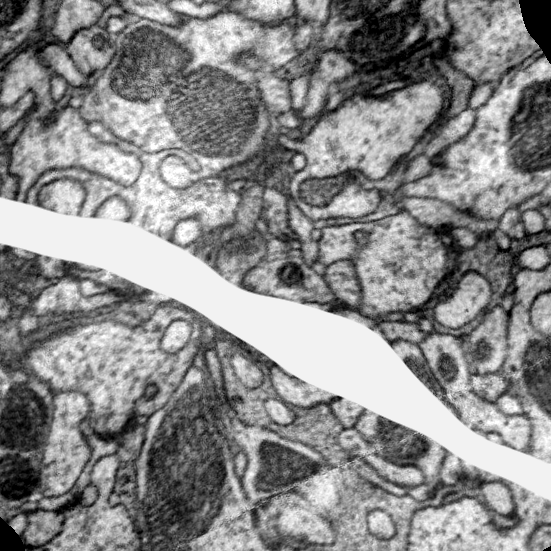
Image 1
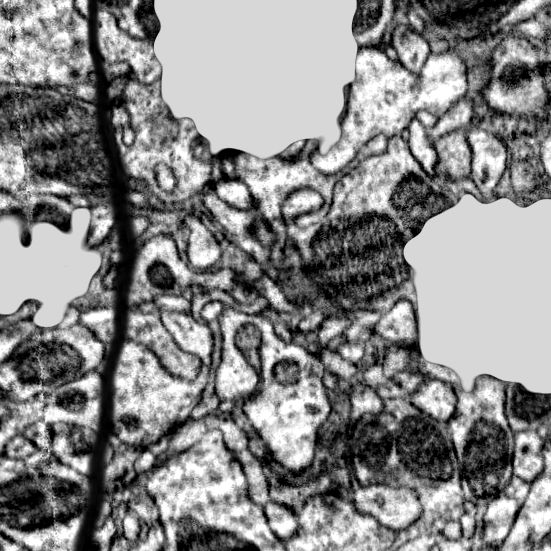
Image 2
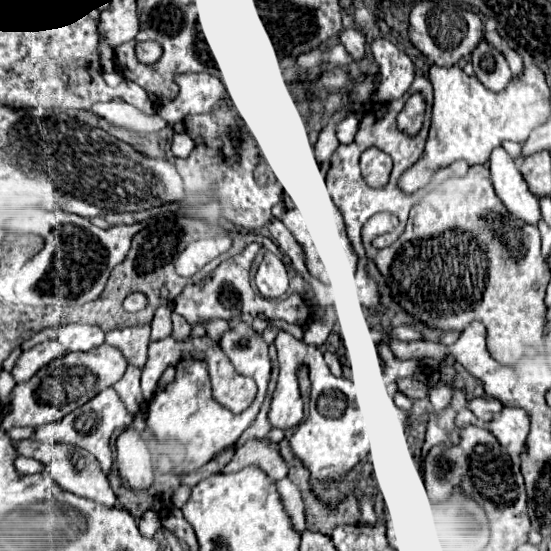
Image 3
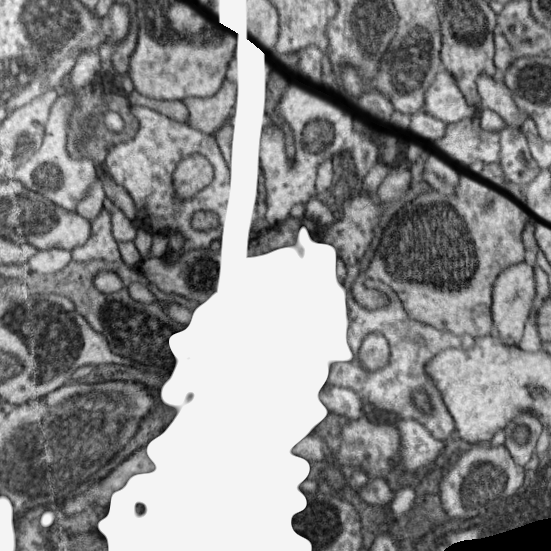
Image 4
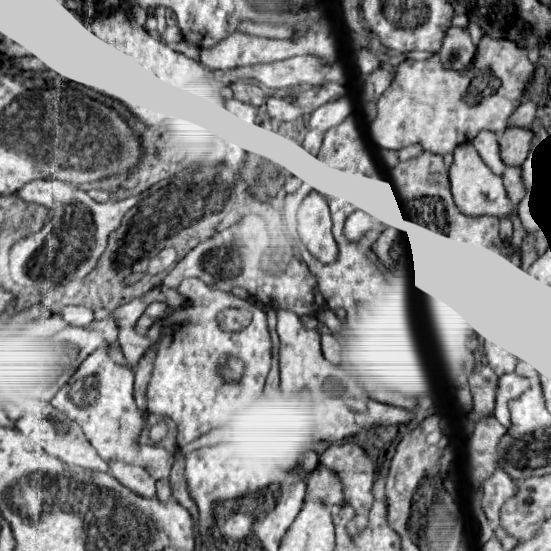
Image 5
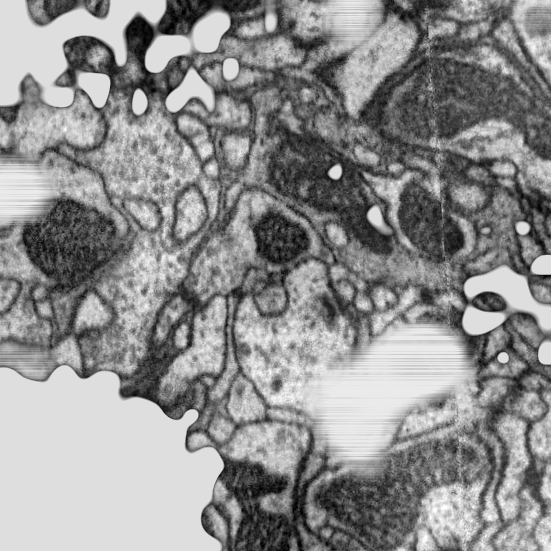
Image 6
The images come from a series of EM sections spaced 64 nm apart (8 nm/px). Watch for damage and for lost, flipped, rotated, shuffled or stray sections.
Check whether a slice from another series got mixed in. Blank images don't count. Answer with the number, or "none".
none

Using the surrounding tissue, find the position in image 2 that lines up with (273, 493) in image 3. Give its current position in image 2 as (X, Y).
(237, 461)

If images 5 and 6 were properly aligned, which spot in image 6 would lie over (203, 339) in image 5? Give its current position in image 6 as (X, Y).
(299, 321)

